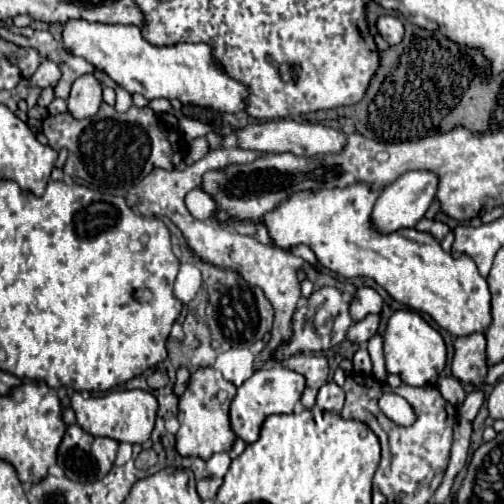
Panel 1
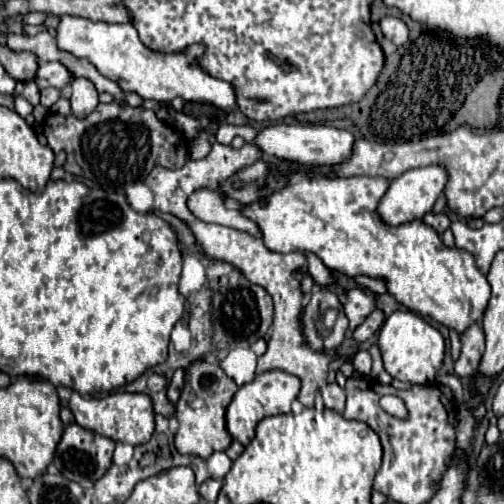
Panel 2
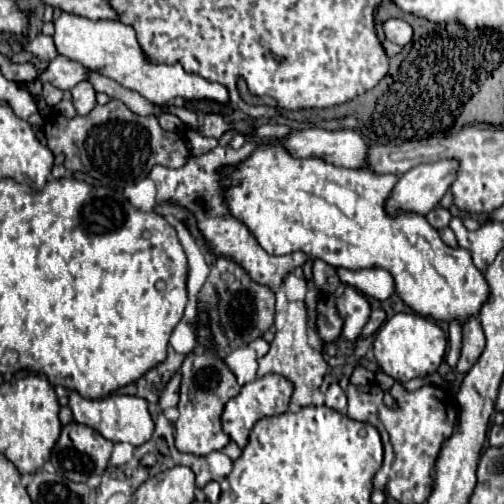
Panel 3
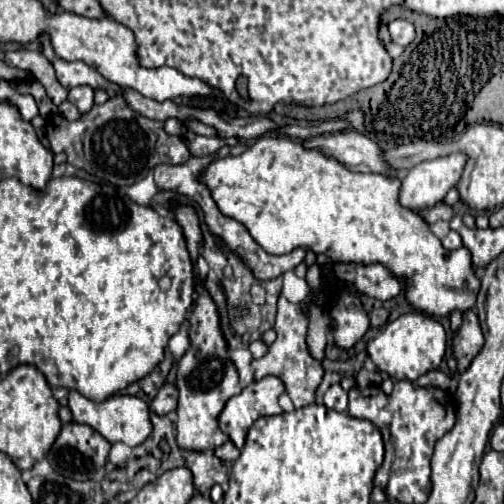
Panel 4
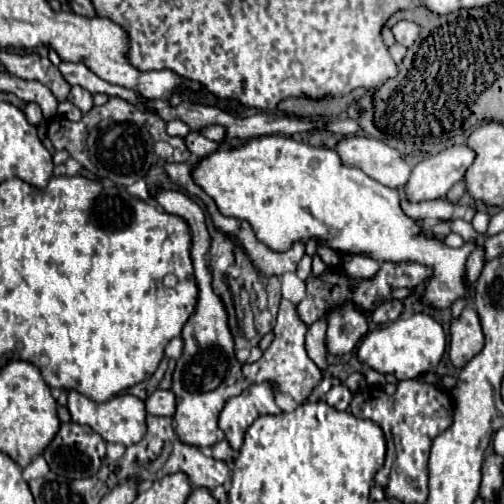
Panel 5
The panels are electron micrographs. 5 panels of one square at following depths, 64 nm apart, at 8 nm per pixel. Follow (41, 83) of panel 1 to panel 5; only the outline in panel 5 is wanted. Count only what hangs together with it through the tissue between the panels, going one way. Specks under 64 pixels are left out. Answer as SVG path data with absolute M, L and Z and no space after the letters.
M60 62L60 74L64 76L64 80L68 80L70 86L82 86L86 88L88 92L92 94L98 94L98 92L104 92L108 96L118 96L118 98L124 98L128 100L130 104L140 104L144 102L144 98L134 92L134 90L128 90L124 86L116 86L116 84L108 84L106 80L100 80L86 64L68 64L68 62Z

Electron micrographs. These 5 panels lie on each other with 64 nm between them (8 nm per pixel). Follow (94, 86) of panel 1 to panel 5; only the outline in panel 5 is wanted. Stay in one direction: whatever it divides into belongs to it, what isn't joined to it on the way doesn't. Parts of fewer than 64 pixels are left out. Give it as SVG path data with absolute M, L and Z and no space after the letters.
M74 86L74 88L70 90L68 100L70 100L74 106L78 106L82 112L88 112L88 110L92 108L92 94L90 94L88 90L80 88L80 86Z

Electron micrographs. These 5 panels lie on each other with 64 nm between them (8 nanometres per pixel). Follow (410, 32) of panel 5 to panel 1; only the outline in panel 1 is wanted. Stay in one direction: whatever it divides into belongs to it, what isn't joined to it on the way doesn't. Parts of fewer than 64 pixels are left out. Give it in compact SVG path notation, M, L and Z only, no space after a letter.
M380 16L376 28L388 44L398 44L404 36L404 26L396 16Z

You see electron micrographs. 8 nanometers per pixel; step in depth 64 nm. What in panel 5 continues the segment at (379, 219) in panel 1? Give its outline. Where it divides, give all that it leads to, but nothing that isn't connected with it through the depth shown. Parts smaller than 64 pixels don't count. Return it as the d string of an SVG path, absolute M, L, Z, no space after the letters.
M460 144L418 162L412 168L408 184L404 186L406 198L410 202L444 198L446 192L464 178L472 160L474 152L468 146Z

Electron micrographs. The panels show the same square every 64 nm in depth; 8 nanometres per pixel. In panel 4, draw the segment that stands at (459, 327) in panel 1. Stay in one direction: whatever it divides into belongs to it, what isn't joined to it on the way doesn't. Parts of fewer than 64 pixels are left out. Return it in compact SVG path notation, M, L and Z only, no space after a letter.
M262 136L244 154L214 160L204 172L202 180L208 184L214 202L224 216L242 222L252 238L272 254L292 252L292 248L326 254L332 262L346 264L382 264L386 266L406 290L406 300L418 312L442 318L454 310L466 312L476 306L480 292L480 278L474 272L470 252L466 248L446 250L442 242L430 232L424 218L398 202L400 180L376 176L372 172L352 172L334 158L326 158L318 150L306 150L300 142L286 136Z

